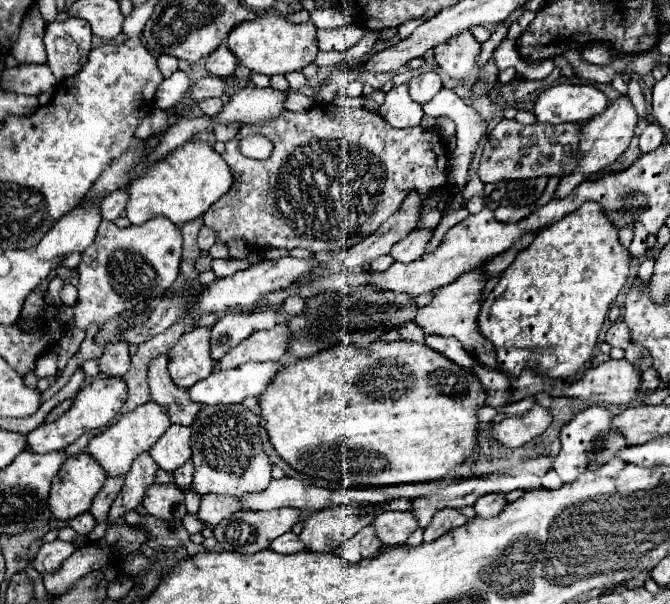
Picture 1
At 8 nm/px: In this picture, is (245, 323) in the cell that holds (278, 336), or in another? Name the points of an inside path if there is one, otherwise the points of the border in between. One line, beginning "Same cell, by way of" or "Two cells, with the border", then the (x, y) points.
Two cells, with the border (216, 364), (232, 348), (235, 348), (246, 338), (249, 338), (254, 332), (274, 328), (281, 321)

